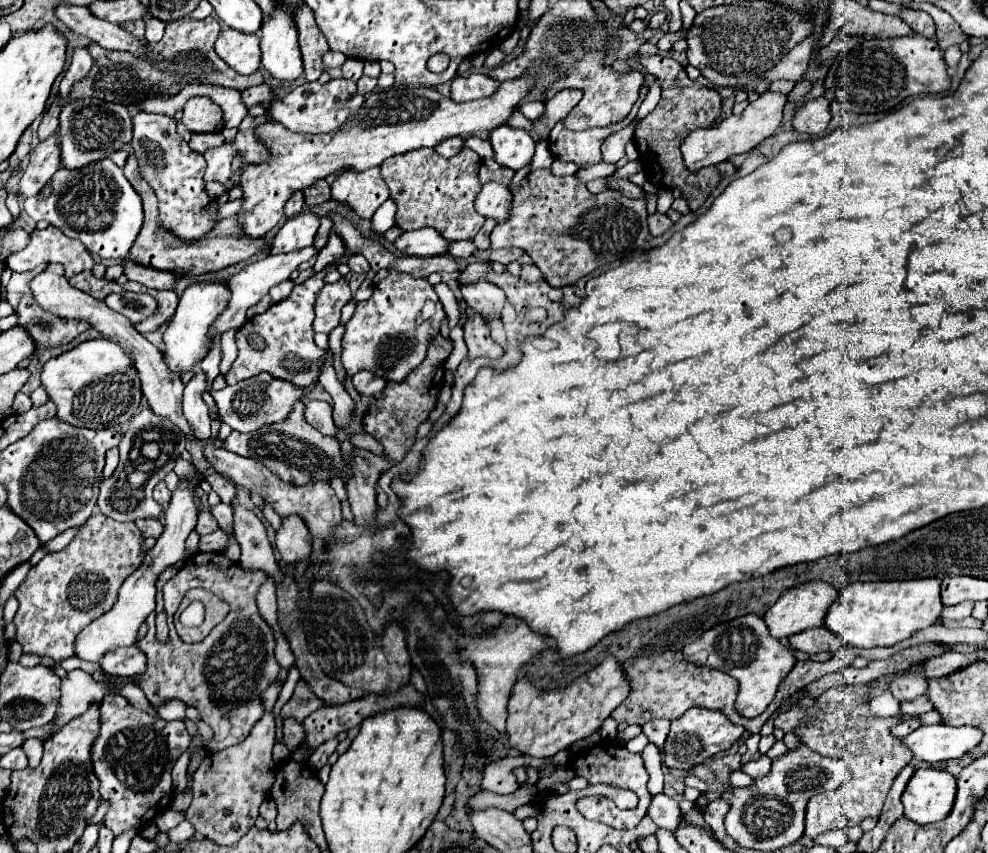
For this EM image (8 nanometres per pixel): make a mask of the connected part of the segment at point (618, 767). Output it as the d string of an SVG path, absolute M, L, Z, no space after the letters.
M603 740L599 742L597 746L593 746L591 750L579 754L575 760L573 760L573 770L577 776L585 776L589 780L589 784L597 784L597 782L609 782L609 784L615 784L615 786L633 786L633 792L639 796L639 820L645 816L645 810L649 806L649 800L651 800L651 794L647 790L647 780L649 780L649 774L643 766L643 760L641 756L635 756L631 752L625 750L625 746L617 740Z

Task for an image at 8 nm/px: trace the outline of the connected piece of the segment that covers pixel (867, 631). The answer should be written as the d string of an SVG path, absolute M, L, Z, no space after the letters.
M915 578L897 582L855 582L847 584L839 598L831 604L825 626L839 634L843 642L857 648L893 646L911 638L917 630L929 628L935 618L941 616L941 580L939 578Z

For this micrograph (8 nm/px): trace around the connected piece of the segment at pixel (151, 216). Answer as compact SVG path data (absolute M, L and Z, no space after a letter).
M129 156L123 172L127 174L127 180L131 182L131 186L137 190L137 194L141 196L143 200L143 210L145 210L145 222L143 222L143 228L129 252L129 260L133 260L135 264L141 264L141 266L149 266L149 268L155 268L155 270L164 270L167 272L173 272L173 270L183 270L187 278L191 280L199 280L199 276L207 274L207 272L217 272L217 270L223 270L231 264L237 264L237 262L245 262L249 260L253 254L259 254L265 250L265 240L263 238L253 238L247 236L243 232L243 228L239 226L239 218L237 216L229 216L225 220L221 220L205 238L201 240L195 240L195 242L183 242L179 238L175 238L173 234L169 234L161 222L159 222L159 216L157 216L157 198L155 198L155 192L151 190L151 186L139 176L139 168L137 168L137 160L135 156Z

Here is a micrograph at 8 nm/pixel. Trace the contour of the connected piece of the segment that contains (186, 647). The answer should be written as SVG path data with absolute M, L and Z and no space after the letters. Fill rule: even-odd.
M201 552L187 560L187 564L163 586L165 612L169 618L169 642L157 642L151 632L151 618L145 620L149 632L137 644L147 654L147 670L137 676L143 692L155 708L177 698L187 706L195 706L201 720L209 724L215 732L213 742L207 746L209 752L223 750L227 746L239 744L247 738L253 724L263 716L263 700L259 698L279 676L281 666L275 658L275 636L271 626L257 610L257 592L267 582L263 570L245 570L239 562L229 560L217 552ZM191 588L205 588L225 600L231 610L221 624L217 624L211 634L199 644L185 644L175 628L173 614L185 592Z

